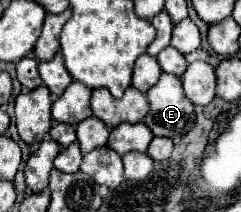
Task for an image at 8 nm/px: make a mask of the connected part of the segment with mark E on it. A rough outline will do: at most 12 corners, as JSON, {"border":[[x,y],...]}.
{"border":[[177,76],[149,88],[143,124],[175,140],[193,128]]}

